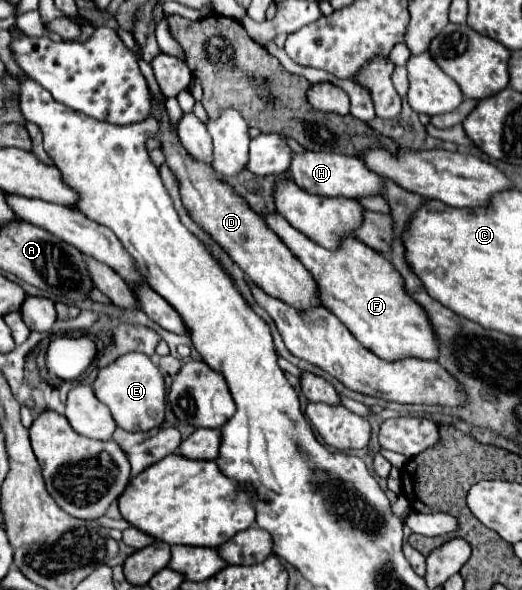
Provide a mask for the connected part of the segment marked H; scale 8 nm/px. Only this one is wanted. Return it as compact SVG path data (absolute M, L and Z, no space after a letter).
M292 152L290 174L294 182L318 196L346 196L346 198L360 198L360 196L376 196L382 192L382 178L366 168L366 164L358 156L344 156L332 152Z

